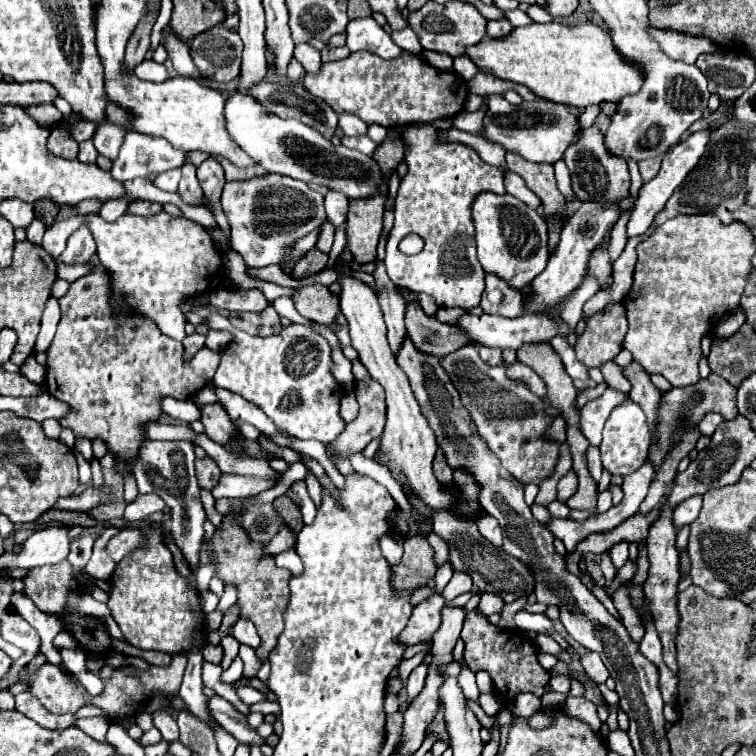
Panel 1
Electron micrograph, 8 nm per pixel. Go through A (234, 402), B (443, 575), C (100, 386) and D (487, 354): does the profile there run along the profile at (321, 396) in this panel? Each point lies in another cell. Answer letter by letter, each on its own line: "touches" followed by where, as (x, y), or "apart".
A: touches (254, 405)
B: apart
C: touches (217, 367)
D: apart

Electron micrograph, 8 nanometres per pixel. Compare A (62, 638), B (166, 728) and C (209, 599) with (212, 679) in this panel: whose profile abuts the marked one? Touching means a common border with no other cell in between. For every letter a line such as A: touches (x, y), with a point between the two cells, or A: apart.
A: apart
B: apart
C: apart

